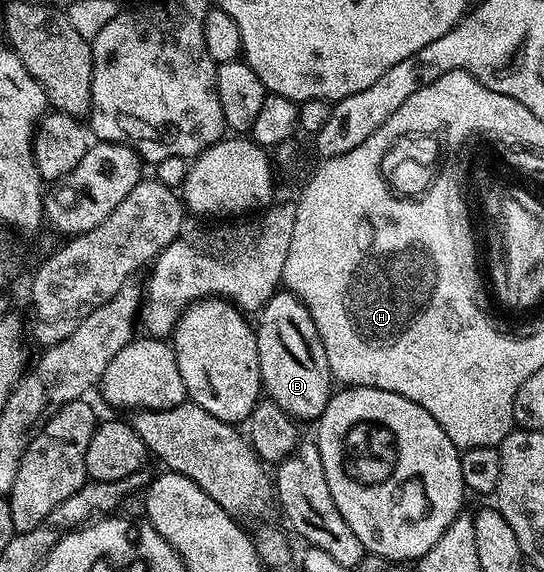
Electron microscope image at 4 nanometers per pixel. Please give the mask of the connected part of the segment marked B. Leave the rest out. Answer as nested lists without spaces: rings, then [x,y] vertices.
[[[280,289],[258,312],[257,319],[259,324],[256,322],[253,330],[257,337],[259,377],[266,398],[296,421],[319,420],[333,394],[333,380],[325,345],[321,345],[309,309],[305,309],[292,291]]]

